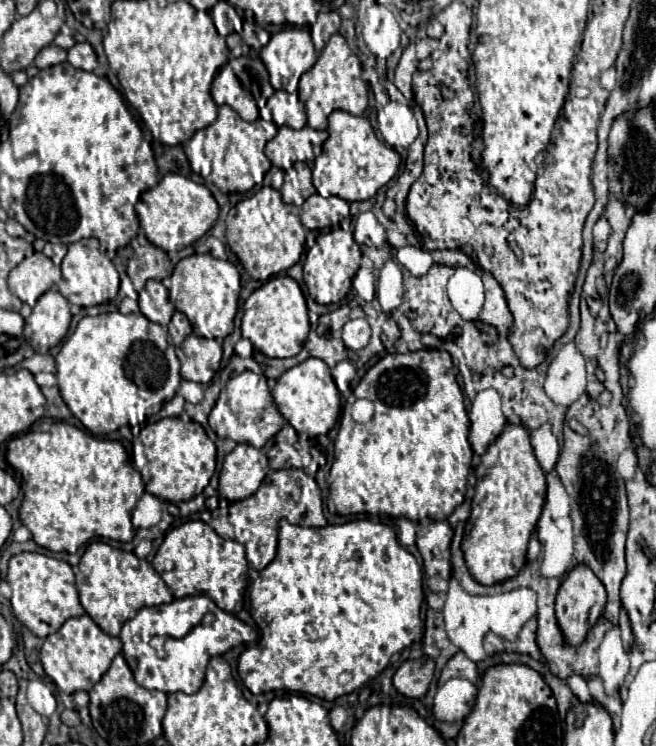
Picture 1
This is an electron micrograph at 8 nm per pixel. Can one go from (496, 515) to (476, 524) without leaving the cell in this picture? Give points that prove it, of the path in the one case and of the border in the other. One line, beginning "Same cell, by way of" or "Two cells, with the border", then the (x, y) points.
Same cell, by way of (486, 520)

